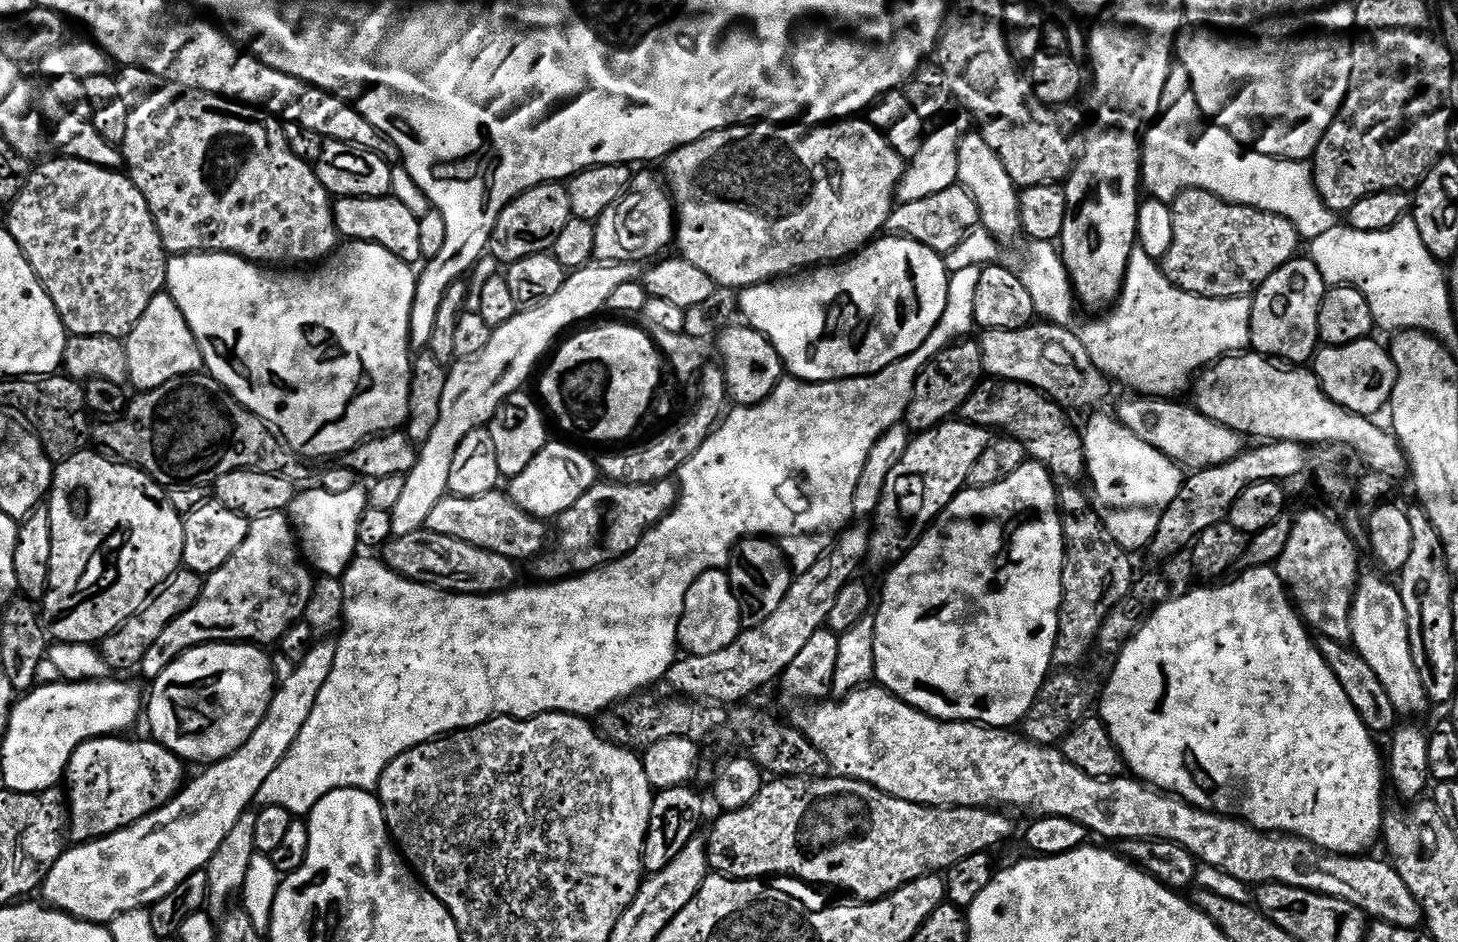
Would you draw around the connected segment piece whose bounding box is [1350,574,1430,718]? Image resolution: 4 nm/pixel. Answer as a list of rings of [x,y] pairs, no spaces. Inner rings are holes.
[[[1361,575],[1356,586],[1356,597],[1352,600],[1352,617],[1350,618],[1350,630],[1352,631],[1351,647],[1362,658],[1366,658],[1366,663],[1369,664],[1370,670],[1374,670],[1374,674],[1378,674],[1378,682],[1382,682],[1382,687],[1386,689],[1386,694],[1390,694],[1390,702],[1394,702],[1397,713],[1408,715],[1408,718],[1416,718],[1412,716],[1420,716],[1424,711],[1430,708],[1428,703],[1428,695],[1426,690],[1422,690],[1422,678],[1418,678],[1418,666],[1414,666],[1414,654],[1410,654],[1410,634],[1406,626],[1406,606],[1402,606],[1402,598],[1400,597],[1399,587],[1395,583],[1387,584],[1384,580],[1379,580],[1376,576]]]

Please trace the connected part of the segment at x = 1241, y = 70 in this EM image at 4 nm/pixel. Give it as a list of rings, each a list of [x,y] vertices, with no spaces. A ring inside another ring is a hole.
[[[1329,3],[1328,7],[1319,10],[1313,10],[1307,14],[1288,14],[1283,18],[1277,19],[1276,33],[1273,36],[1256,36],[1249,44],[1240,44],[1239,35],[1221,34],[1216,30],[1196,30],[1200,32],[1192,32],[1181,35],[1178,40],[1178,64],[1179,67],[1186,70],[1186,74],[1190,74],[1190,82],[1192,83],[1192,92],[1196,95],[1196,101],[1200,107],[1200,113],[1209,121],[1215,122],[1219,128],[1226,129],[1232,133],[1232,137],[1241,144],[1245,149],[1251,149],[1260,155],[1272,156],[1280,160],[1300,160],[1311,161],[1312,155],[1316,152],[1318,142],[1322,142],[1324,132],[1334,122],[1334,118],[1339,114],[1342,102],[1348,93],[1350,86],[1350,74],[1352,73],[1352,44],[1344,35],[1350,33],[1356,27],[1356,10],[1350,3],[1336,4]]]

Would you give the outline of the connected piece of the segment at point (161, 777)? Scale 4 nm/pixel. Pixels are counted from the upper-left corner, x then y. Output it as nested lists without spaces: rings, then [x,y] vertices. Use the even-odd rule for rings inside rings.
[[[110,735],[87,741],[76,749],[69,761],[66,773],[66,785],[68,784],[66,799],[70,836],[73,841],[100,840],[104,836],[114,834],[119,828],[130,828],[152,812],[164,808],[184,787],[186,783],[185,761],[175,756],[169,748],[152,738],[147,738],[148,740],[124,739],[128,738]]]

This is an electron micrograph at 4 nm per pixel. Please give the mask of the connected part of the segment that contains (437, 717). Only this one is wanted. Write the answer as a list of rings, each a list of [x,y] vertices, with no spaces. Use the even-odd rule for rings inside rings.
[[[979,224],[959,246],[945,253],[945,264],[951,273],[950,302],[944,311],[944,318],[938,322],[938,326],[934,326],[934,330],[930,330],[930,338],[926,338],[926,342],[922,342],[922,346],[918,346],[914,354],[906,354],[906,358],[886,366],[873,376],[855,376],[849,380],[828,380],[824,384],[809,384],[807,380],[784,378],[761,404],[733,407],[733,412],[731,409],[721,419],[718,427],[708,435],[706,442],[702,442],[698,454],[694,454],[694,458],[690,458],[690,462],[686,462],[680,468],[678,473],[680,499],[676,501],[674,510],[644,535],[642,542],[638,542],[633,552],[626,554],[613,564],[605,564],[603,568],[596,568],[593,572],[582,572],[579,576],[567,580],[536,586],[540,588],[518,586],[513,590],[497,592],[490,596],[461,596],[458,592],[447,590],[439,592],[438,589],[431,588],[428,582],[408,580],[397,572],[393,572],[383,559],[371,560],[368,557],[371,555],[357,555],[342,577],[343,623],[346,628],[348,624],[348,633],[336,644],[334,670],[330,670],[330,678],[326,678],[326,686],[322,686],[322,694],[318,694],[318,702],[314,710],[310,710],[310,718],[306,718],[306,726],[302,726],[302,734],[298,734],[286,758],[282,758],[278,770],[274,770],[274,774],[270,774],[266,782],[262,782],[262,790],[258,797],[259,803],[270,808],[284,808],[292,813],[293,817],[304,818],[318,801],[339,788],[379,789],[380,779],[386,766],[390,766],[394,758],[398,758],[409,748],[427,744],[430,740],[441,739],[453,732],[463,732],[465,728],[476,728],[480,724],[485,724],[487,720],[493,720],[496,716],[513,716],[516,720],[529,720],[540,716],[543,712],[571,712],[573,714],[596,712],[595,714],[600,714],[611,708],[613,704],[620,703],[621,700],[627,700],[651,689],[648,687],[658,680],[663,681],[668,675],[670,666],[678,659],[678,626],[684,613],[684,603],[690,586],[694,586],[696,579],[710,570],[727,569],[732,553],[741,540],[750,536],[771,538],[779,543],[780,549],[793,565],[807,566],[813,564],[817,556],[823,556],[832,547],[833,540],[849,527],[853,519],[854,490],[858,486],[858,478],[862,475],[863,468],[866,467],[866,458],[870,450],[874,450],[874,444],[878,442],[878,438],[882,438],[882,434],[886,434],[890,426],[903,421],[906,410],[910,406],[910,394],[914,394],[914,382],[918,374],[938,353],[949,348],[957,340],[965,339],[971,333],[968,331],[976,328],[974,318],[976,279],[972,276],[967,278],[962,272],[997,263],[1000,258],[1000,248],[999,241],[996,241],[984,226]]]

